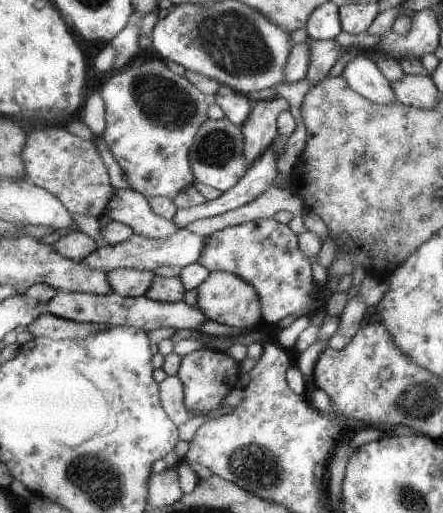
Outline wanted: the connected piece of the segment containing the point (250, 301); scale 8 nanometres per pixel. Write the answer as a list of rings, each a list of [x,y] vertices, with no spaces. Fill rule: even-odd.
[[[213,271],[198,288],[198,307],[203,309],[209,320],[241,330],[252,332],[263,323],[262,303],[257,289],[233,273]]]

